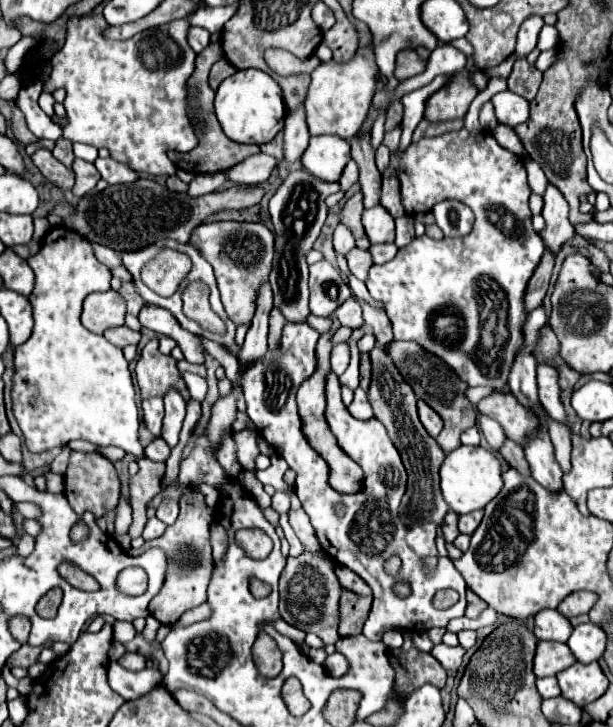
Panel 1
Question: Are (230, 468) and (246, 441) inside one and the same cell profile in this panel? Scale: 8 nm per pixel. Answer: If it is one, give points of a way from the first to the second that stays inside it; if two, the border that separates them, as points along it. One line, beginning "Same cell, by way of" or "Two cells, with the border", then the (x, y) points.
Two cells, with the border (232, 433), (232, 439), (235, 441), (236, 444), (237, 460), (241, 464), (242, 470)

